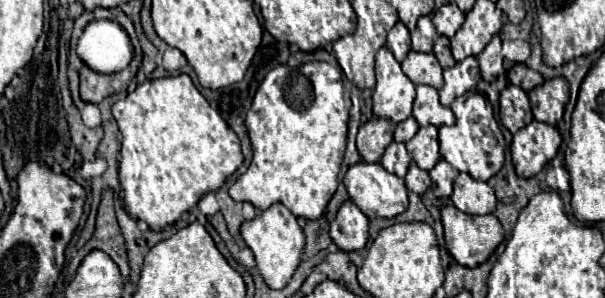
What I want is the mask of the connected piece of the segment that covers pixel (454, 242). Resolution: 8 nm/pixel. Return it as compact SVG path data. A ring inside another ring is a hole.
M450 205L442 209L442 225L446 249L452 255L452 259L462 267L476 267L484 263L494 253L494 249L504 241L504 231L496 215L468 215Z

